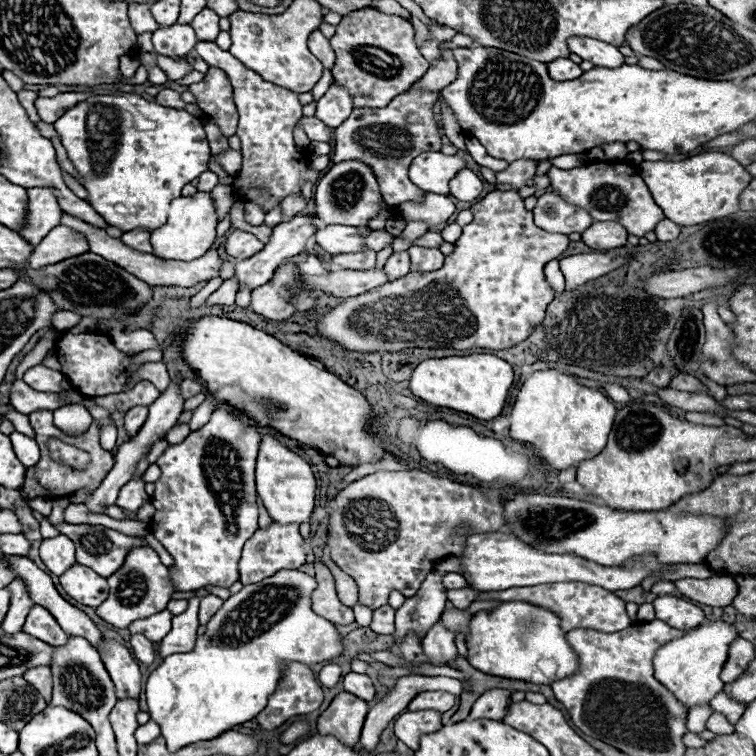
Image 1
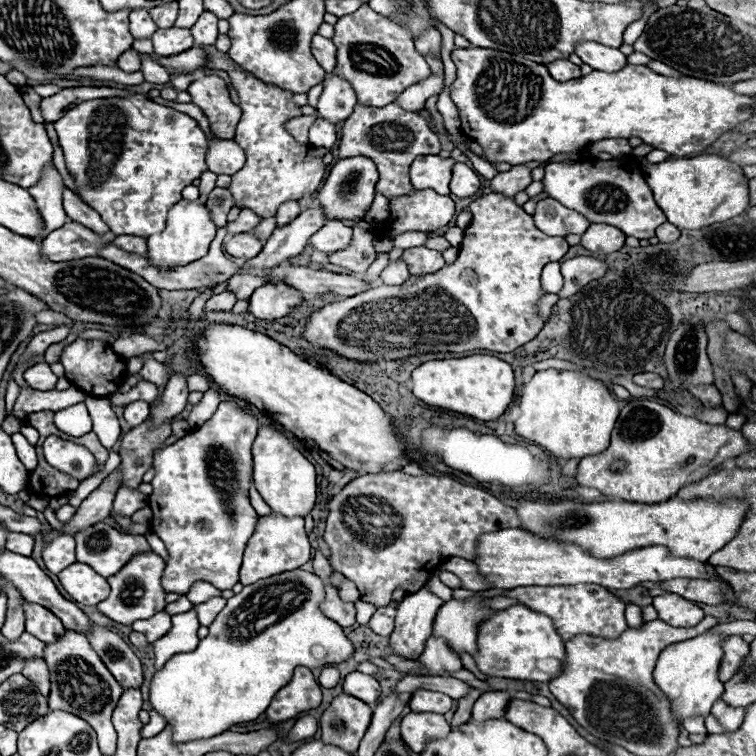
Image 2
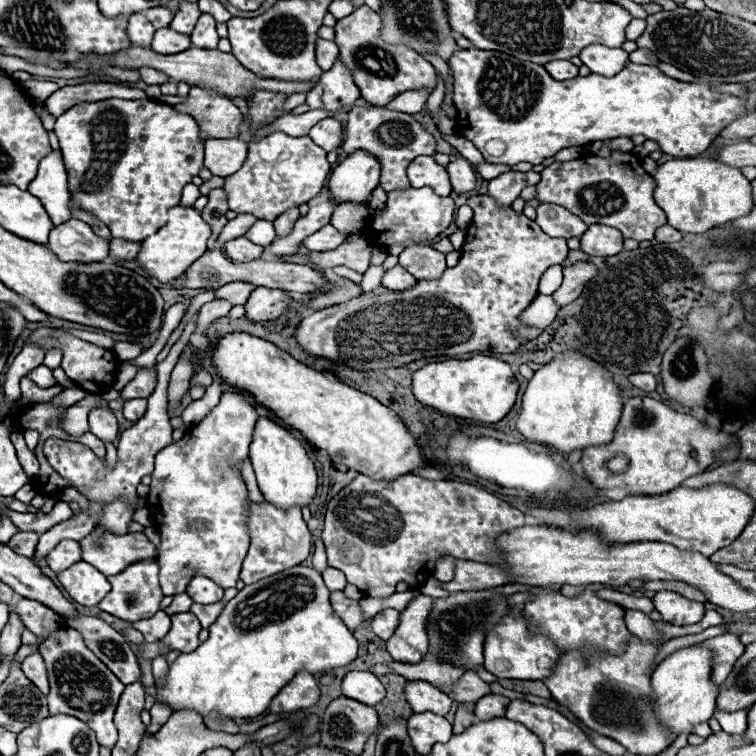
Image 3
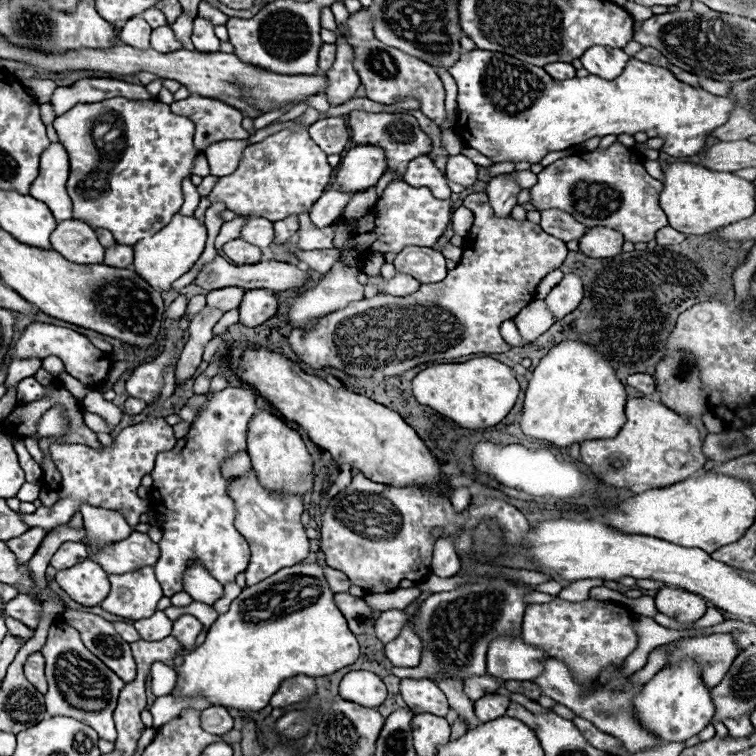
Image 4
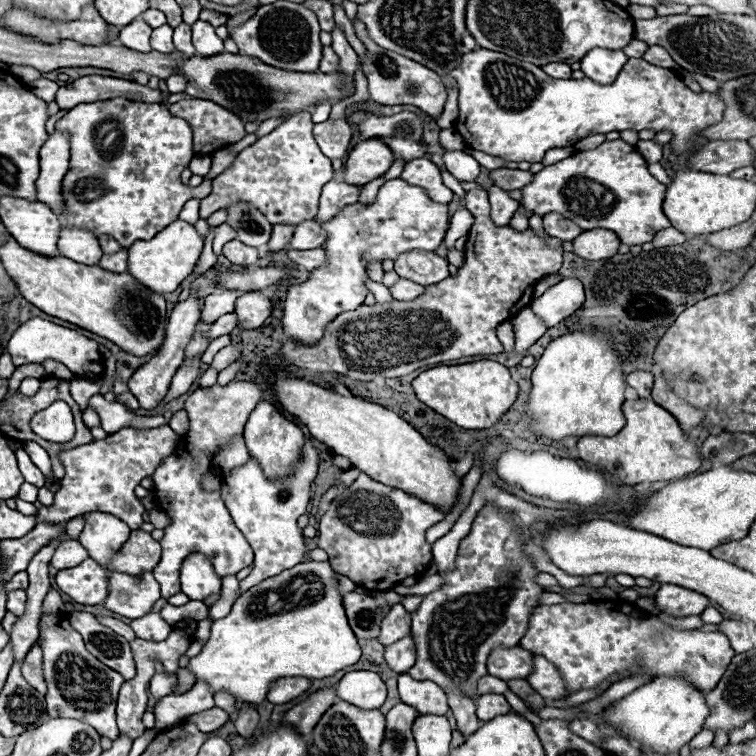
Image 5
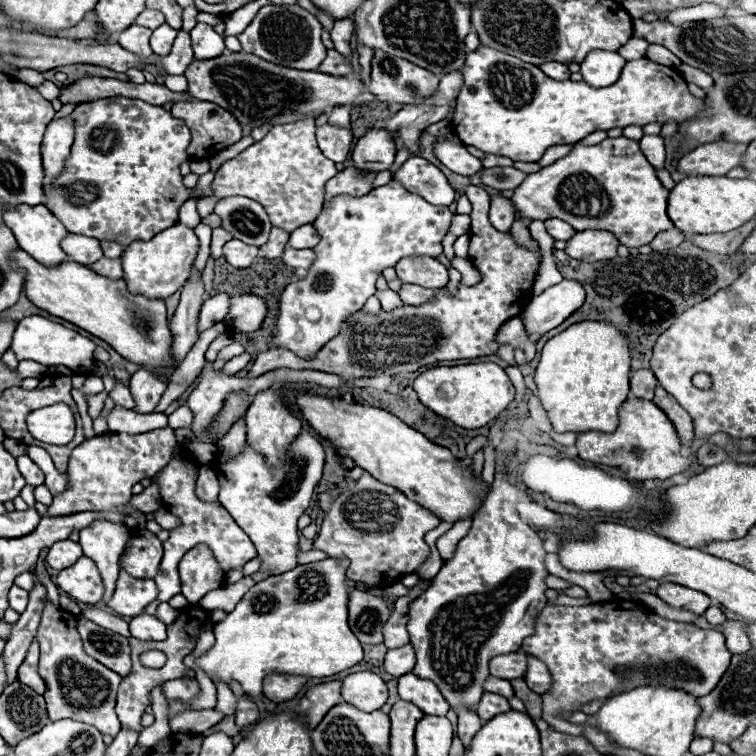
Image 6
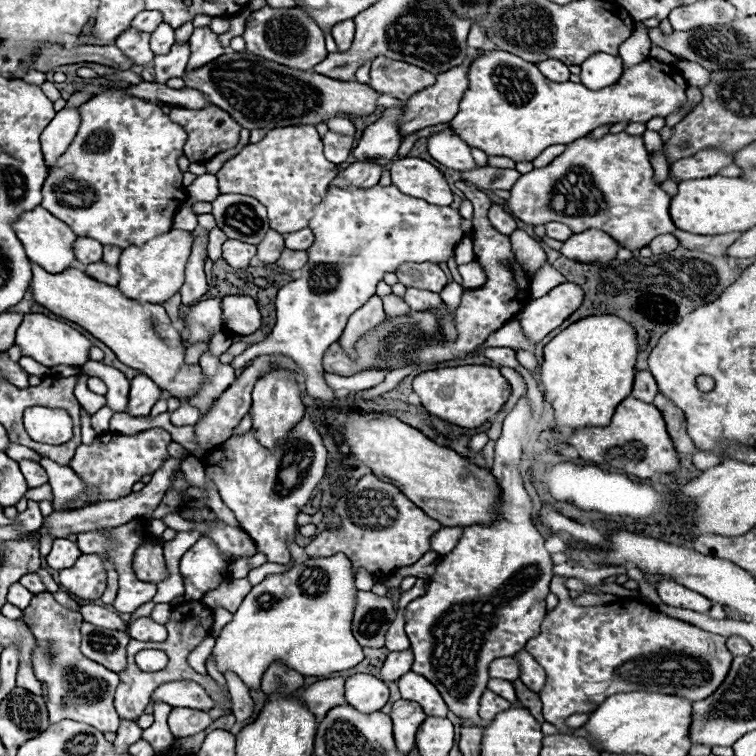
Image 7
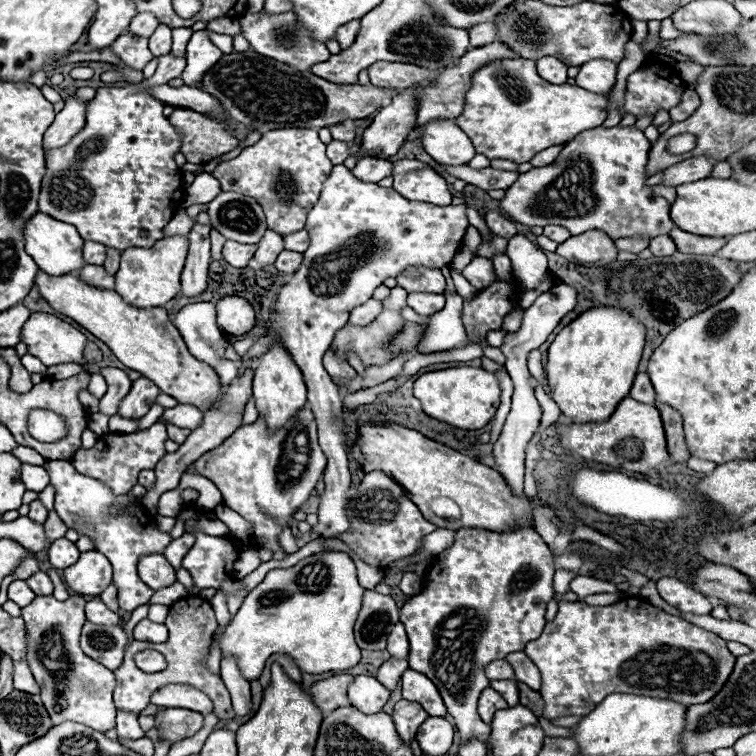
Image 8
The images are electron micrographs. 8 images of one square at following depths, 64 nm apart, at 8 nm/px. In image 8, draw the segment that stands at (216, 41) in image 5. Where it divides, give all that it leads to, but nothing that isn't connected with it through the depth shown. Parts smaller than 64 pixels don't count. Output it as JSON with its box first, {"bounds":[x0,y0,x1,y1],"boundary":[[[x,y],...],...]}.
{"bounds":[182,30,222,86],"boundary":[[[198,30],[192,34],[188,42],[188,54],[186,54],[186,68],[182,72],[182,80],[186,86],[198,86],[200,78],[206,70],[210,70],[222,56],[222,50],[212,44],[206,30]]]}

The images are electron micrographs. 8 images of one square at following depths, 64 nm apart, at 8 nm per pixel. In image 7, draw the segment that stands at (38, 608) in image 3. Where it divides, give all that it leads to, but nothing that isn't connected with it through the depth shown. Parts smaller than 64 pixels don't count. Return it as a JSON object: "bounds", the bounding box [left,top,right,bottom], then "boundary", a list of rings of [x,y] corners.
{"bounds":[8,584,32,610],"boundary":[[[12,584],[10,586],[10,590],[8,590],[8,602],[10,604],[14,604],[16,608],[20,608],[20,610],[24,610],[28,604],[30,604],[30,600],[32,600],[32,592],[28,592],[22,584]]]}

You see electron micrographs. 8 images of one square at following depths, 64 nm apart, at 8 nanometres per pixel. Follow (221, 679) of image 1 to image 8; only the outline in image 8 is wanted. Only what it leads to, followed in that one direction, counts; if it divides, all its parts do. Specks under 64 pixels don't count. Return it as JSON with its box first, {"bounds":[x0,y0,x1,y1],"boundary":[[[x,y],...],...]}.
{"bounds":[220,552,362,682],"boundary":[[[346,552],[314,554],[292,568],[270,570],[244,598],[238,614],[220,636],[222,658],[234,658],[248,682],[260,678],[264,660],[272,654],[288,654],[306,674],[352,668],[360,662],[352,626],[360,612],[362,594],[356,566]]]}

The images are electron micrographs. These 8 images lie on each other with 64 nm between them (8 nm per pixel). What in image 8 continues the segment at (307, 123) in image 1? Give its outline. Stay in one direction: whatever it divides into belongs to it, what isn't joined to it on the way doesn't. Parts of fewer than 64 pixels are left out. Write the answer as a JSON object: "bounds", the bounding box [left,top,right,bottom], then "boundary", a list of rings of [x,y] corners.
{"bounds":[326,138,350,164],"boundary":[[[332,138],[330,144],[326,144],[326,156],[332,160],[332,164],[342,164],[350,156],[350,144]]]}

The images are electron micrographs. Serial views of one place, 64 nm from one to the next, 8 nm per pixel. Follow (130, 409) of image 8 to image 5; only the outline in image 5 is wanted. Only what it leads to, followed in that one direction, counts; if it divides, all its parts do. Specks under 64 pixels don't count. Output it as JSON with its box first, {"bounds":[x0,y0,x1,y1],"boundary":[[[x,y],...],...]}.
{"bounds":[128,296,200,410],"boundary":[[[190,296],[188,300],[180,302],[180,304],[172,310],[172,314],[170,314],[170,318],[168,318],[168,326],[166,326],[166,336],[164,336],[162,348],[158,350],[158,354],[156,354],[150,362],[142,364],[142,366],[132,374],[132,378],[128,380],[128,388],[130,388],[130,392],[140,400],[140,406],[142,406],[142,408],[146,408],[146,410],[156,408],[158,402],[166,396],[168,386],[170,386],[170,380],[172,380],[174,372],[180,368],[180,364],[182,364],[182,360],[184,360],[184,348],[186,348],[188,340],[192,338],[192,332],[194,332],[194,326],[196,326],[198,320],[200,320],[198,296]]]}

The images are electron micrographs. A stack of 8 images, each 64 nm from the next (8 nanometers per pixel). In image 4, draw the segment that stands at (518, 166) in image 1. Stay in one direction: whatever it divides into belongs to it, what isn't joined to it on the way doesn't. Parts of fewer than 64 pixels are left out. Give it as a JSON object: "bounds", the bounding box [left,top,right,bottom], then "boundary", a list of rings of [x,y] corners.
{"bounds":[486,174,520,218],"boundary":[[[500,174],[496,178],[492,178],[488,182],[488,188],[486,188],[486,194],[490,198],[490,204],[496,212],[496,216],[504,218],[512,212],[512,208],[518,204],[516,196],[520,192],[520,184],[512,178],[512,174]]]}

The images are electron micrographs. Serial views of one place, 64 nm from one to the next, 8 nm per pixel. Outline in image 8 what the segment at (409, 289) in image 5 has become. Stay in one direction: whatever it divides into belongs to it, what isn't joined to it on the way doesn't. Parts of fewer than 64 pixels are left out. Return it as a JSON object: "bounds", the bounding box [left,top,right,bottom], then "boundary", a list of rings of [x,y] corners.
{"bounds":[408,292,444,316],"boundary":[[[410,292],[408,306],[414,308],[422,316],[432,316],[444,308],[444,294],[428,294],[428,292]]]}

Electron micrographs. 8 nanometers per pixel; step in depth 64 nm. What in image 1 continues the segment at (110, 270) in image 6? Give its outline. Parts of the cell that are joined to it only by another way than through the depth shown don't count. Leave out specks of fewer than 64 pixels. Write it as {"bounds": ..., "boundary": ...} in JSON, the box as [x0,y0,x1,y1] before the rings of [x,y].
{"bounds":[120,230,152,252],"boundary":[[[130,230],[130,232],[124,232],[120,236],[120,240],[128,246],[132,246],[134,250],[140,250],[140,252],[152,252],[152,244],[150,244],[150,230]]]}

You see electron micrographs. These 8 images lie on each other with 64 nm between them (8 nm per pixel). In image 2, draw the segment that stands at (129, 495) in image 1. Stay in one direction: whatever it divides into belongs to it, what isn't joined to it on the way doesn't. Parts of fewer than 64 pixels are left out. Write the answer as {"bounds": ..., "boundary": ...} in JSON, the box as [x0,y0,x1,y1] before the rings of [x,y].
{"bounds":[114,488,148,516],"boundary":[[[120,488],[114,500],[114,510],[124,514],[124,516],[132,516],[136,510],[144,508],[148,504],[148,496],[142,494],[140,490],[132,490],[132,488]]]}

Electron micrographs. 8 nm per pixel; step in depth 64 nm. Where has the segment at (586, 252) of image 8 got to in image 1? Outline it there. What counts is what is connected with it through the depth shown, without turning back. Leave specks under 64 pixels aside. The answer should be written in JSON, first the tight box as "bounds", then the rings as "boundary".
{"bounds":[582,222,628,250],"boundary":[[[594,222],[582,232],[582,242],[594,250],[612,250],[624,246],[628,232],[618,222]]]}

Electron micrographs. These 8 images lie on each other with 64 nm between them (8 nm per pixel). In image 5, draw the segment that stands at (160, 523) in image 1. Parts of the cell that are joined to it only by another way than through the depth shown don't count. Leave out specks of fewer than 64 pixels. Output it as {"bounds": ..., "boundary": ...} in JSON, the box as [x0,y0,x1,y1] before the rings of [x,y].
{"bounds":[152,380,264,598],"boundary":[[[246,380],[246,382],[230,382],[226,386],[212,386],[204,390],[196,390],[186,400],[184,410],[190,416],[190,430],[178,444],[176,452],[166,456],[156,472],[152,474],[154,480],[154,494],[160,504],[158,510],[170,516],[170,526],[164,528],[162,544],[162,560],[154,570],[154,578],[162,586],[162,598],[170,598],[180,592],[180,568],[186,556],[200,552],[210,558],[214,572],[220,578],[234,576],[240,570],[248,568],[254,560],[254,552],[246,542],[244,534],[234,526],[226,502],[220,496],[220,488],[214,492],[206,492],[202,488],[202,478],[212,470],[214,456],[226,446],[230,440],[242,434],[246,420],[252,408],[258,404],[260,394],[264,392],[262,382]]]}

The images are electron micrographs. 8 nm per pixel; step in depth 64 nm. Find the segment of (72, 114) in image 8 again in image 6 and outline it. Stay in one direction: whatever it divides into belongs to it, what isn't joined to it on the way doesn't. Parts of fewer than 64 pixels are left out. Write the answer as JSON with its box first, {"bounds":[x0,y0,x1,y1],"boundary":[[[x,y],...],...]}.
{"bounds":[42,118,74,188],"boundary":[[[60,118],[46,128],[42,140],[42,166],[44,166],[42,188],[50,186],[52,180],[58,178],[58,174],[64,170],[64,160],[70,154],[72,136],[74,136],[74,126],[70,118]]]}

